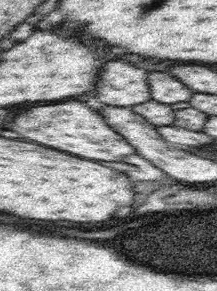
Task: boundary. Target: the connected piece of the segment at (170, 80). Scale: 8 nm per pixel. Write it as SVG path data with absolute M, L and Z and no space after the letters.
M149 73L149 89L151 89L151 99L167 105L189 101L193 95L193 91L185 83L167 73Z

